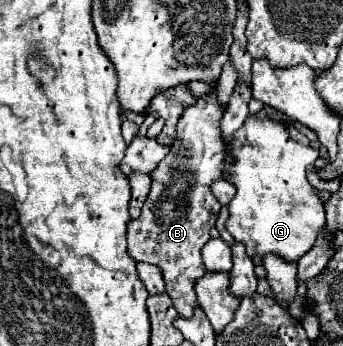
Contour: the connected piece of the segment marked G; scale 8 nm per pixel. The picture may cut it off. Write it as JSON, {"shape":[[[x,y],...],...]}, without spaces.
{"shape":[[[248,115],[246,123],[232,135],[228,153],[234,157],[234,163],[226,175],[226,179],[236,187],[236,195],[228,205],[230,217],[226,221],[228,233],[246,245],[246,251],[250,257],[254,255],[280,255],[288,261],[298,261],[304,253],[312,249],[312,243],[316,241],[318,233],[322,231],[326,217],[324,217],[324,203],[314,193],[312,185],[308,183],[306,175],[310,165],[318,159],[318,149],[300,145],[294,141],[286,127],[278,121],[272,121],[268,117],[260,119],[258,115]]]}

